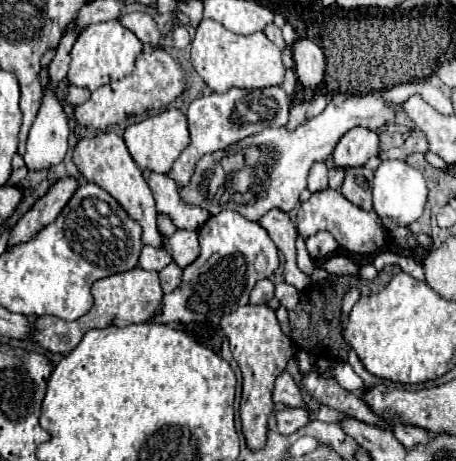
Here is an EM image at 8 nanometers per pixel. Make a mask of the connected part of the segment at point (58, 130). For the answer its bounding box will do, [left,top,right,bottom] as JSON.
[23,93,69,171]

